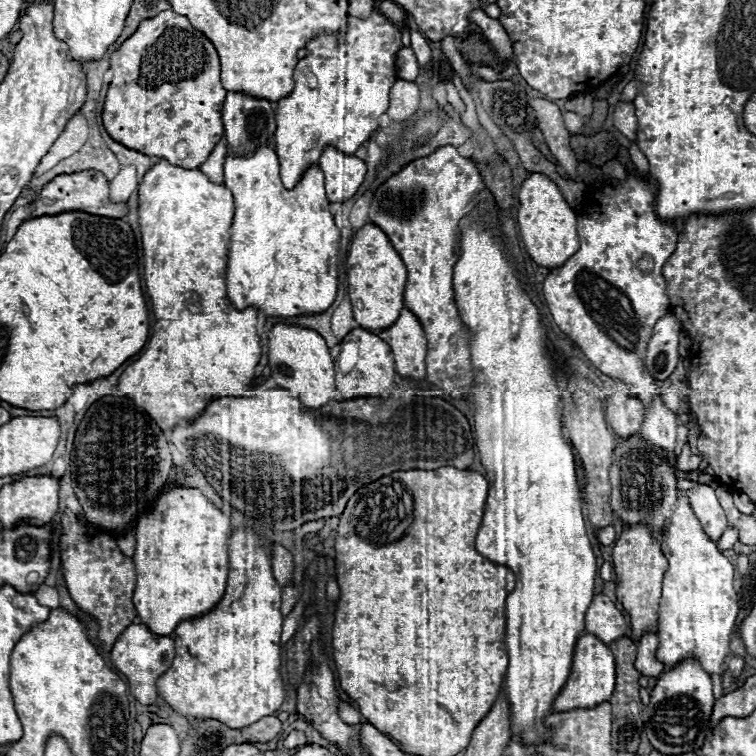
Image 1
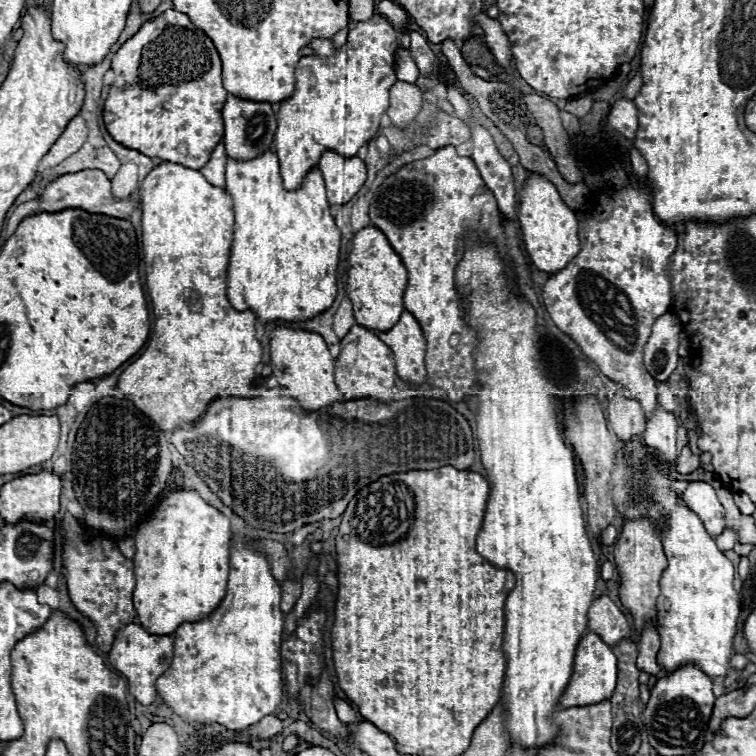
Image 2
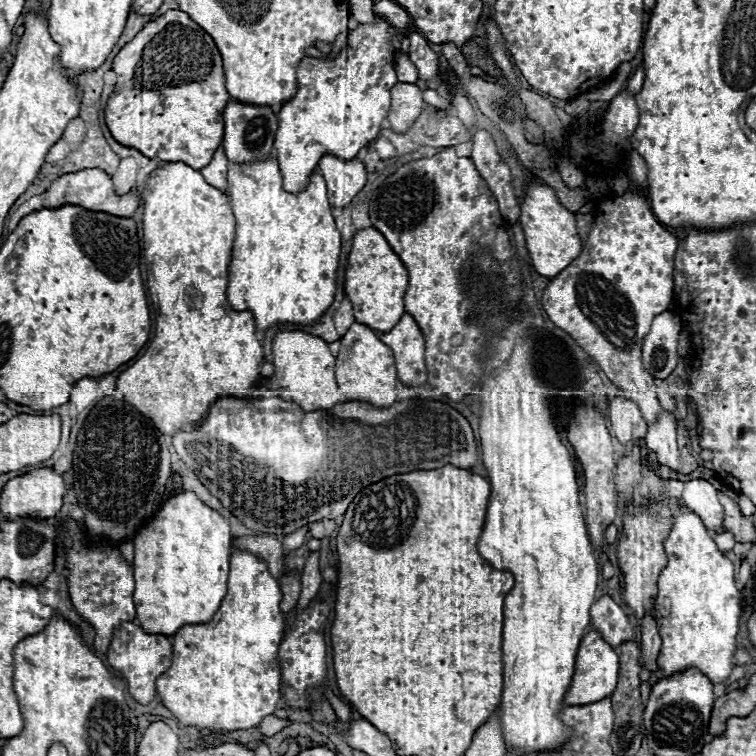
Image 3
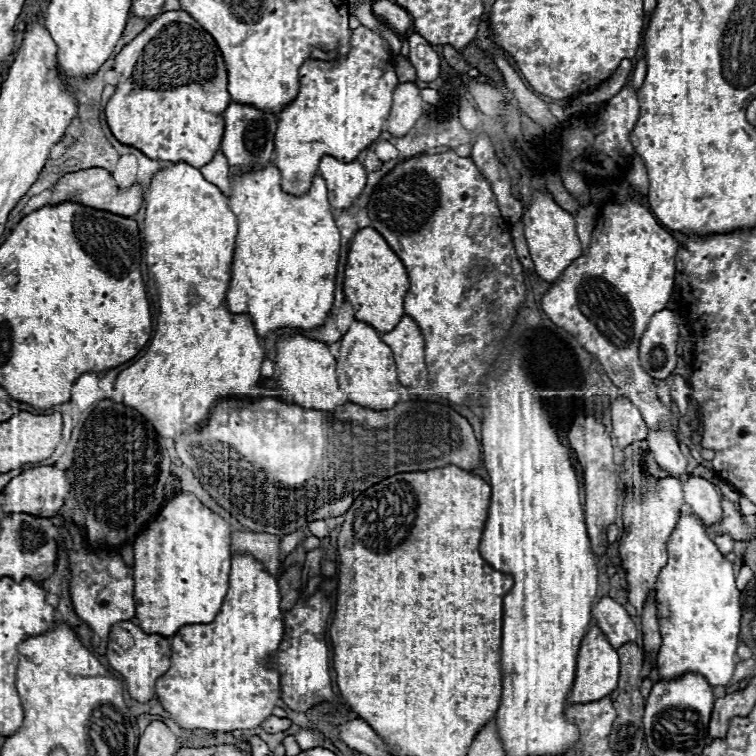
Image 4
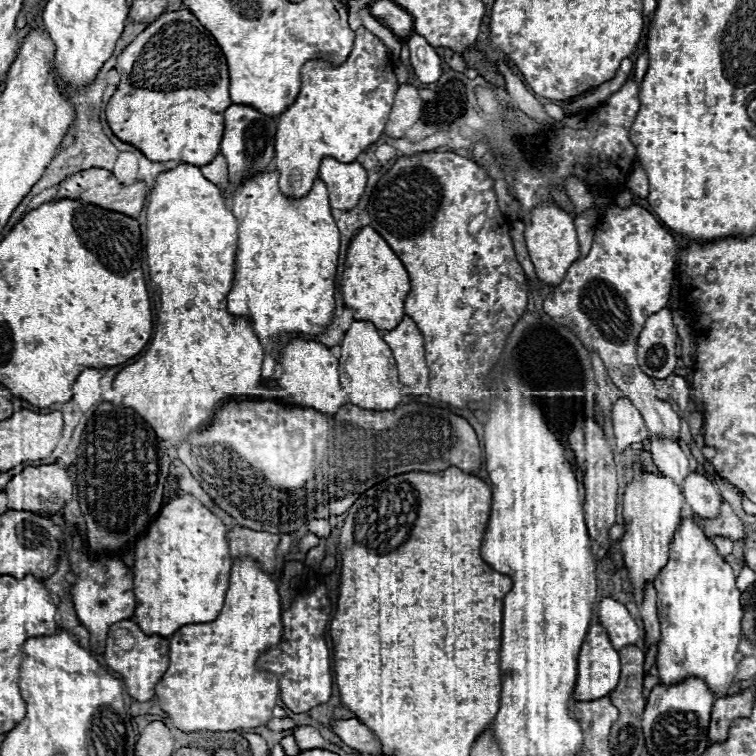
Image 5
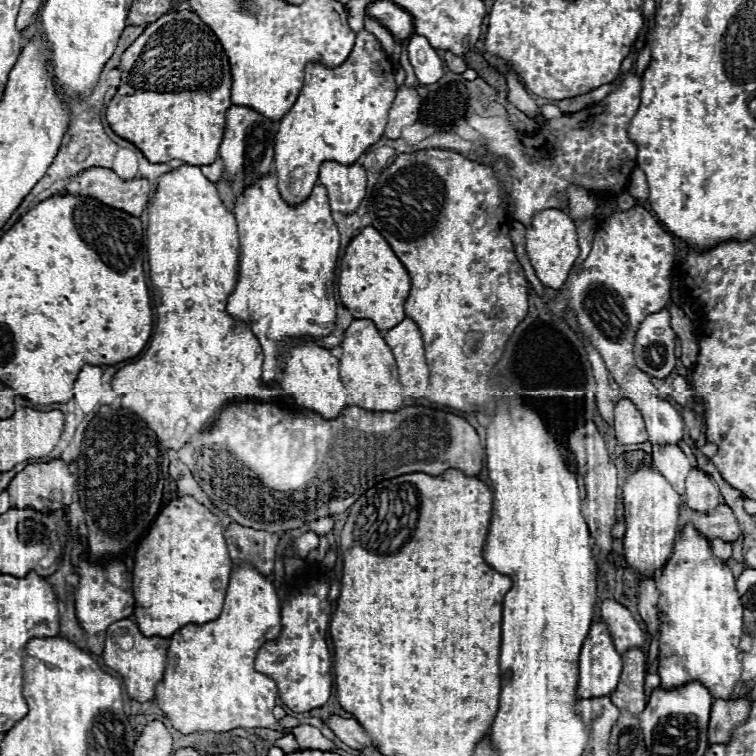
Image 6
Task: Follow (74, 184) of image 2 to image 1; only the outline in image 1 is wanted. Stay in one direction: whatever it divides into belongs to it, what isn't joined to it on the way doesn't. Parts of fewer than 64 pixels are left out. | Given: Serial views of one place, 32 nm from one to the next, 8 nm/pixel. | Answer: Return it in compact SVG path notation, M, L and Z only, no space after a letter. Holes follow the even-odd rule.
M94 170L78 172L78 174L62 174L56 176L52 182L48 182L42 192L32 200L34 208L30 212L30 218L38 218L44 214L60 214L60 212L90 212L96 216L110 216L110 218L120 218L128 212L128 204L110 204L108 196L108 180Z

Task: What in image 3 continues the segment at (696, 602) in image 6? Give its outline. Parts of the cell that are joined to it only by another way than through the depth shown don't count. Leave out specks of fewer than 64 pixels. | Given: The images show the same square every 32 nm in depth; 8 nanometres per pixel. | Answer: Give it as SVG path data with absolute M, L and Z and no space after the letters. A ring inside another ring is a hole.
M674 500L666 504L674 510L674 522L664 540L668 566L666 572L660 574L660 592L654 606L662 636L662 650L658 654L660 672L672 676L686 668L698 668L714 684L726 682L734 668L732 658L740 618L740 592L734 588L734 566L716 548L712 536L694 512L676 506Z

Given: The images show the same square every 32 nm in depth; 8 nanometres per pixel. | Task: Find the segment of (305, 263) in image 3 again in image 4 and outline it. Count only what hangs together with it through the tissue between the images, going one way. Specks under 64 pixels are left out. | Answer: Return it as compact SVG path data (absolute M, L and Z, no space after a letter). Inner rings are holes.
M272 162L244 170L230 170L230 180L232 180L230 208L238 218L232 276L230 276L230 288L226 292L230 312L236 314L248 312L254 320L256 332L262 338L282 328L314 330L322 326L334 302L336 268L340 254L340 232L330 212L324 178L316 174L312 178L310 190L300 196L282 192L280 170Z

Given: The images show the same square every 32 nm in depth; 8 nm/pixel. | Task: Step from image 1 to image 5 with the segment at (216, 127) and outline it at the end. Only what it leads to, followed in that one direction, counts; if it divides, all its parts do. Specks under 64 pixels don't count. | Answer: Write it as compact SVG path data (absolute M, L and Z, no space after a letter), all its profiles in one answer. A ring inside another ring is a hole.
M188 10L164 12L148 24L148 28L122 50L116 70L120 72L120 84L106 106L106 122L116 138L142 150L152 162L178 160L200 168L214 160L224 132L222 112L232 104L228 94L228 66L212 34Z

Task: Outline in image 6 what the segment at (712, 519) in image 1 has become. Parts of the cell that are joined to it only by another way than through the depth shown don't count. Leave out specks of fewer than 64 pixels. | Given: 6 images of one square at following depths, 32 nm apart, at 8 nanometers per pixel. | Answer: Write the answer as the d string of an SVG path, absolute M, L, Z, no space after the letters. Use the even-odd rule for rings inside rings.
M692 468L688 478L686 478L686 492L684 492L684 502L696 510L710 514L720 506L720 492L718 486L708 478L706 472Z

